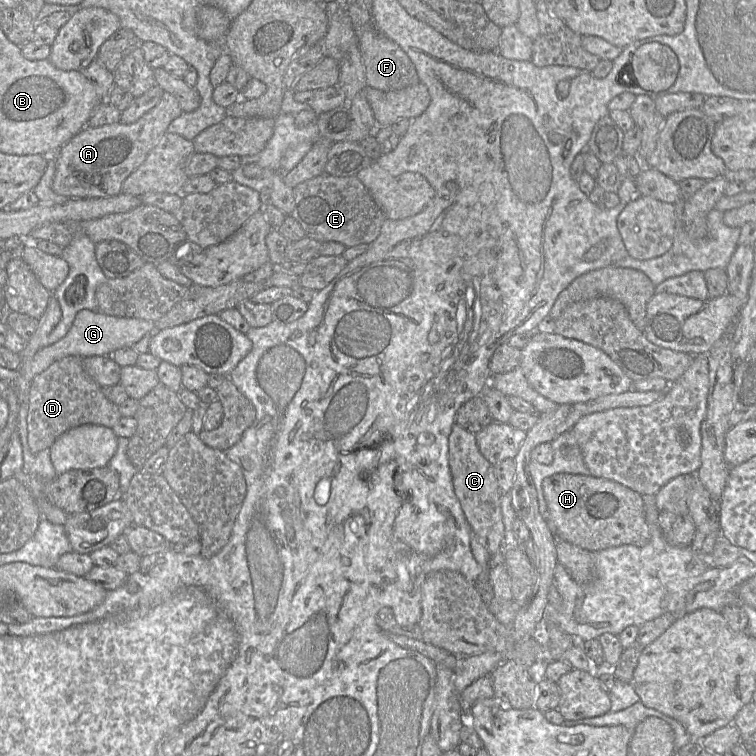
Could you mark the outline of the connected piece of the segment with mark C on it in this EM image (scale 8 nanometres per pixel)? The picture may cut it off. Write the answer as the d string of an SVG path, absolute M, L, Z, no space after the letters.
M454 424L448 439L448 459L453 489L473 534L487 550L490 558L500 553L505 527L501 510L501 489L495 468L480 452L475 434Z

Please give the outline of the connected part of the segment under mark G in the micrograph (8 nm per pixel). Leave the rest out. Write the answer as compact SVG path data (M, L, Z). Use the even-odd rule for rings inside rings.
M80 311L68 333L58 342L41 348L32 358L21 361L17 378L12 388L16 388L16 394L20 406L28 403L29 389L33 378L46 370L52 363L66 356L78 356L86 358L90 356L111 356L120 348L131 348L146 334L153 334L156 331L155 321L138 318L116 317L102 314L98 311Z

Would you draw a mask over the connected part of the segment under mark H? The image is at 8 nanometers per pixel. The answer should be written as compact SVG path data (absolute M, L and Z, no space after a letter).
M558 473L543 480L546 519L557 540L589 551L621 545L646 546L651 540L643 496L613 480L592 475Z

